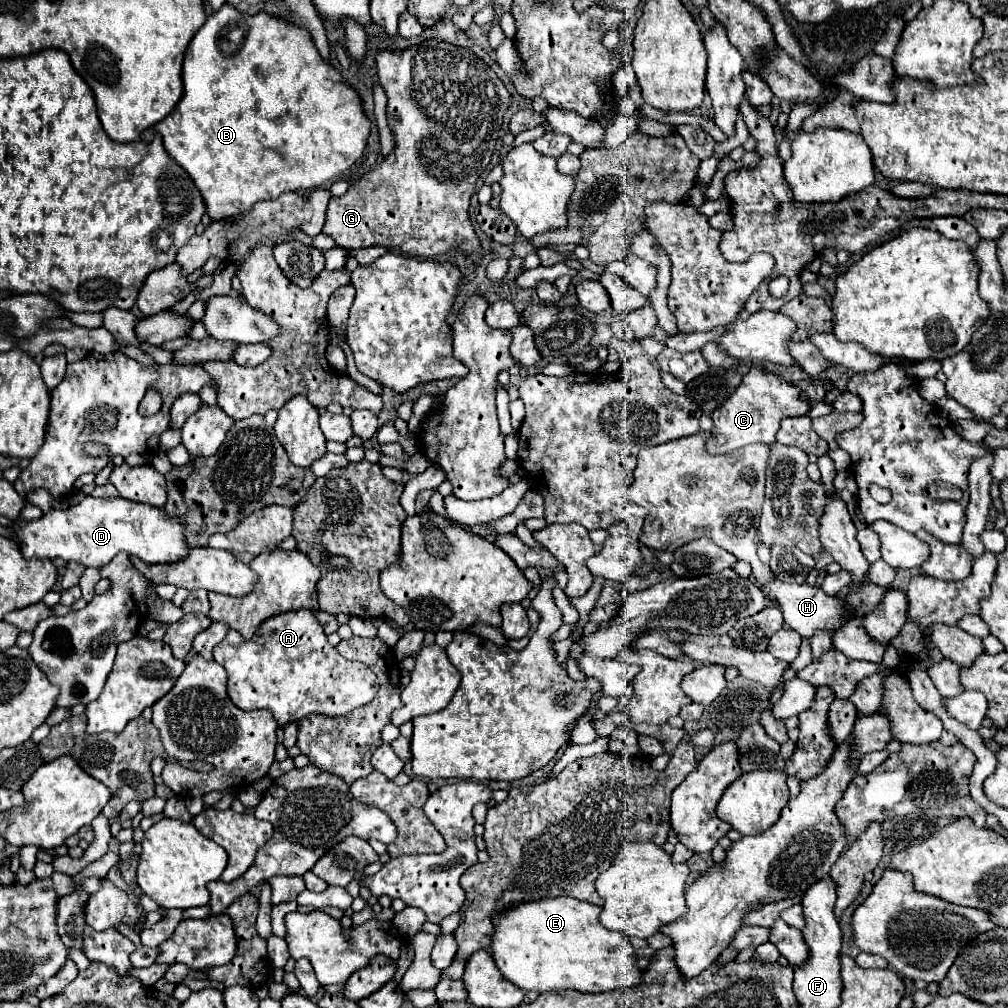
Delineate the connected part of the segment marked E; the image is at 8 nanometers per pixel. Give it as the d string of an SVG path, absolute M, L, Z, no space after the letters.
M557 897L557 899L539 899L533 903L519 903L517 907L509 907L509 911L501 911L501 915L493 915L493 943L491 955L495 959L501 975L517 985L523 991L563 991L577 989L581 993L603 993L619 987L633 987L641 983L641 971L635 967L633 947L625 935L619 931L609 931L599 923L601 907L585 901L577 901L573 897Z

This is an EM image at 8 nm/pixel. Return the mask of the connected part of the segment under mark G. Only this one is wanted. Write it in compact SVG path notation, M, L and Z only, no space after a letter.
M429 39L429 41L423 41L419 45L413 45L405 51L381 51L377 53L377 75L379 75L379 83L381 87L385 89L385 95L387 95L387 123L393 131L393 137L395 137L395 147L393 151L383 157L375 169L371 169L369 173L361 175L355 183L349 185L347 193L341 195L341 197L331 197L329 199L329 205L327 205L327 219L325 219L325 227L323 227L323 233L333 237L335 243L339 247L351 247L351 249L361 249L361 247L371 247L371 245L381 245L389 251L395 251L395 253L403 253L403 255L409 255L409 257L421 257L421 259L431 259L435 257L437 253L443 253L451 247L461 247L461 243L465 241L465 251L467 255L471 255L471 259L479 259L479 239L469 223L469 199L475 191L475 185L477 185L477 179L479 175L485 171L485 167L489 165L491 161L491 155L495 151L495 145L497 145L497 139L499 139L499 129L501 129L501 123L503 123L503 113L505 109L509 107L511 103L511 95L509 91L505 89L503 81L495 75L495 71L483 61L479 59L475 53L471 53L469 49L463 49L463 47L457 47L457 45L449 45L445 41L437 41L437 39Z

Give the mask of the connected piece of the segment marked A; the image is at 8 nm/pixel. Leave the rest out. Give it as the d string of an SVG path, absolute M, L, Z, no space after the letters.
M287 611L285 615L277 615L277 619L265 619L265 623L261 623L261 627L257 629L257 635L253 635L253 639L249 641L237 635L237 631L229 631L227 637L213 649L213 659L223 665L229 675L229 699L243 711L271 711L281 727L287 723L295 723L311 713L331 719L347 715L353 709L369 703L377 695L379 687L377 675L373 675L369 667L357 661L343 659L335 651L335 647L327 643L327 635L323 633L323 627L313 611Z

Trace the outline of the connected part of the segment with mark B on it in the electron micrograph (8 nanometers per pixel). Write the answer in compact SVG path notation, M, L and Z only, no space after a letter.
M225 3L217 13L207 17L205 25L197 31L197 35L189 43L189 49L183 61L183 97L179 99L175 109L155 125L155 129L161 133L163 145L169 157L185 169L185 173L193 179L193 183L201 191L201 197L205 199L207 215L211 219L225 219L229 215L239 215L249 211L257 201L277 199L285 191L313 189L333 179L335 175L347 171L365 151L367 137L371 131L371 121L363 115L357 91L345 82L330 63L325 63L321 59L317 47L311 43L309 33L305 29L295 27L291 23L283 23L281 19L275 19L267 13L243 15L243 13L237 13L229 3Z

